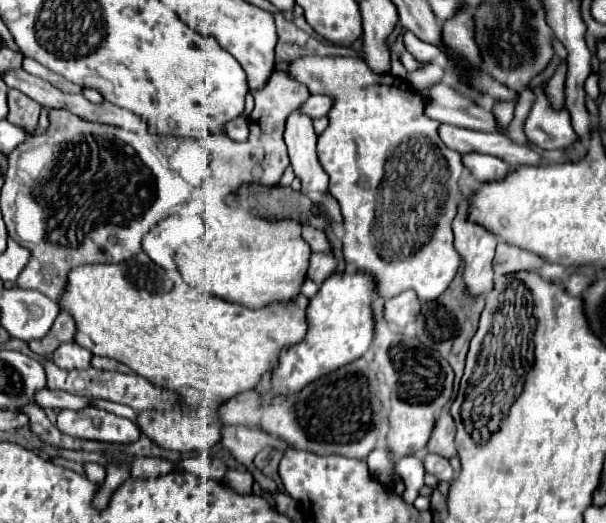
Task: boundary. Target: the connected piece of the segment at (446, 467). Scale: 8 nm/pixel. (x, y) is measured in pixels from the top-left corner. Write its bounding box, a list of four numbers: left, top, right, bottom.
[422,453,454,481]

